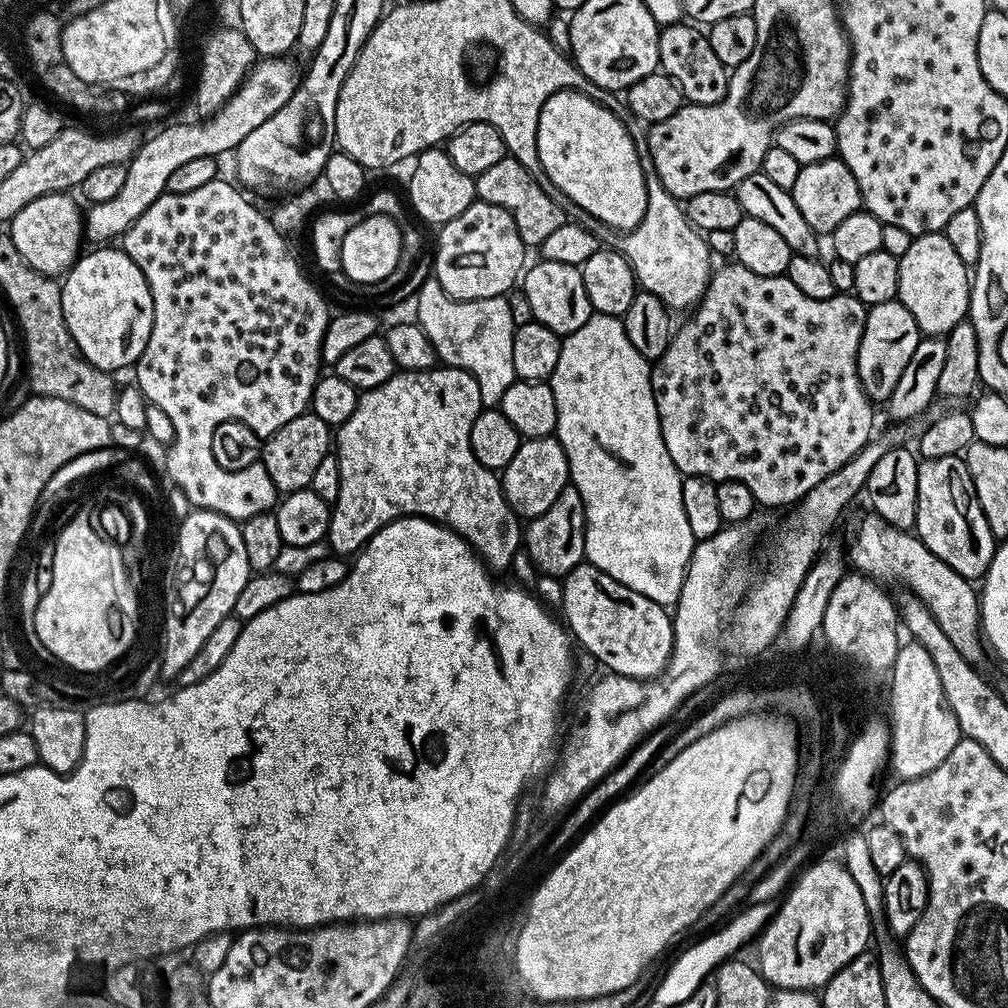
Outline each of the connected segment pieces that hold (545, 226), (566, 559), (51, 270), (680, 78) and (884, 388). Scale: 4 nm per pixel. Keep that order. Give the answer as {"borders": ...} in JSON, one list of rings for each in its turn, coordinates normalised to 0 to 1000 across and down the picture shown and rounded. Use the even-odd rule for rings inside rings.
{"borders":[[[[502,153],[498,161],[478,169],[478,173],[474,173],[470,178],[473,195],[490,204],[498,204],[498,208],[506,211],[522,244],[535,244],[542,240],[548,229],[554,228],[554,224],[562,221],[559,208],[552,203],[552,194],[541,184],[535,183],[526,173],[526,169],[522,169],[522,165],[518,165],[518,161],[514,161],[509,155]]],[[[566,482],[554,490],[554,498],[542,506],[542,510],[531,512],[523,517],[518,528],[518,540],[524,544],[524,552],[544,571],[559,573],[574,560],[580,559],[581,553],[581,506],[577,500],[577,490]]],[[[67,190],[46,192],[42,196],[34,196],[10,219],[10,233],[18,252],[34,268],[56,276],[66,271],[80,253],[79,237],[84,237],[84,215],[81,206],[70,198]],[[60,270],[60,271],[59,271]]],[[[683,22],[658,25],[653,38],[653,58],[654,70],[661,72],[674,85],[682,102],[704,105],[716,101],[722,88],[724,71],[716,62],[712,62],[701,35],[693,27]]],[[[891,296],[866,302],[860,307],[855,339],[851,339],[849,366],[862,397],[880,399],[885,394],[887,383],[891,383],[891,375],[895,375],[895,367],[899,367],[914,336],[915,330],[911,319],[907,319],[907,312],[903,312]]]]}

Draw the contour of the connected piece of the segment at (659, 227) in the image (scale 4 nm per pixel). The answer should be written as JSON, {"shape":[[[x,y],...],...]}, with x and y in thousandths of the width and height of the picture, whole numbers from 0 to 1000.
{"shape":[[[644,170],[642,180],[643,207],[640,215],[631,227],[612,233],[609,245],[625,260],[631,281],[638,289],[649,292],[664,308],[689,307],[698,295],[708,269],[707,251],[702,249],[701,237],[683,219],[676,199],[659,188],[653,173]]]}

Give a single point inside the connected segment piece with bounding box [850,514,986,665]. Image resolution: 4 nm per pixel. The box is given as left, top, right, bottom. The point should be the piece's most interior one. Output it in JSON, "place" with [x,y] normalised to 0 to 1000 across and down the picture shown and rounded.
{"place":[872,546]}

